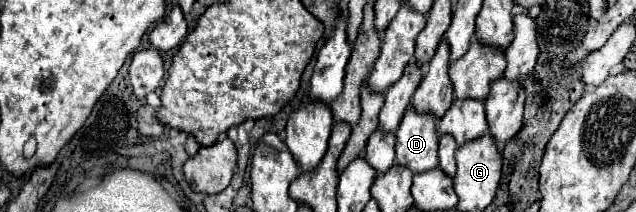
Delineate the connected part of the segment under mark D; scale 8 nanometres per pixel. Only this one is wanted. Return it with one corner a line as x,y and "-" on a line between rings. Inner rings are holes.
406,110
396,130
396,164
410,168
414,174
428,172
438,166
438,134
430,114

